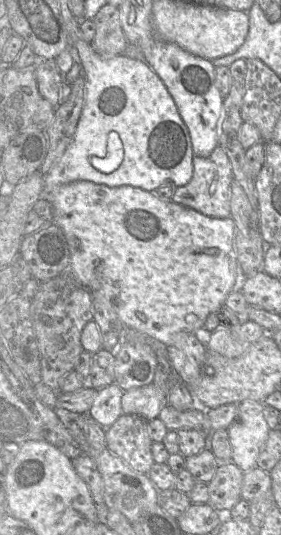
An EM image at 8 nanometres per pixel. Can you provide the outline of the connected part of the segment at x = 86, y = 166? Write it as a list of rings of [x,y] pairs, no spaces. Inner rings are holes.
[[[80,27],[76,28],[74,47],[79,53],[83,75],[86,79],[85,103],[73,141],[57,164],[44,176],[45,194],[62,185],[76,181],[91,181],[108,187],[129,185],[149,192],[155,192],[164,185],[180,187],[188,184],[194,172],[194,152],[189,131],[160,77],[144,60],[130,58],[124,54],[112,58],[104,58],[98,55],[91,44],[83,39]],[[113,131],[117,132],[121,138],[124,158],[119,168],[112,173],[105,174],[95,169],[90,159],[93,156],[99,158],[106,156],[108,134]]]

